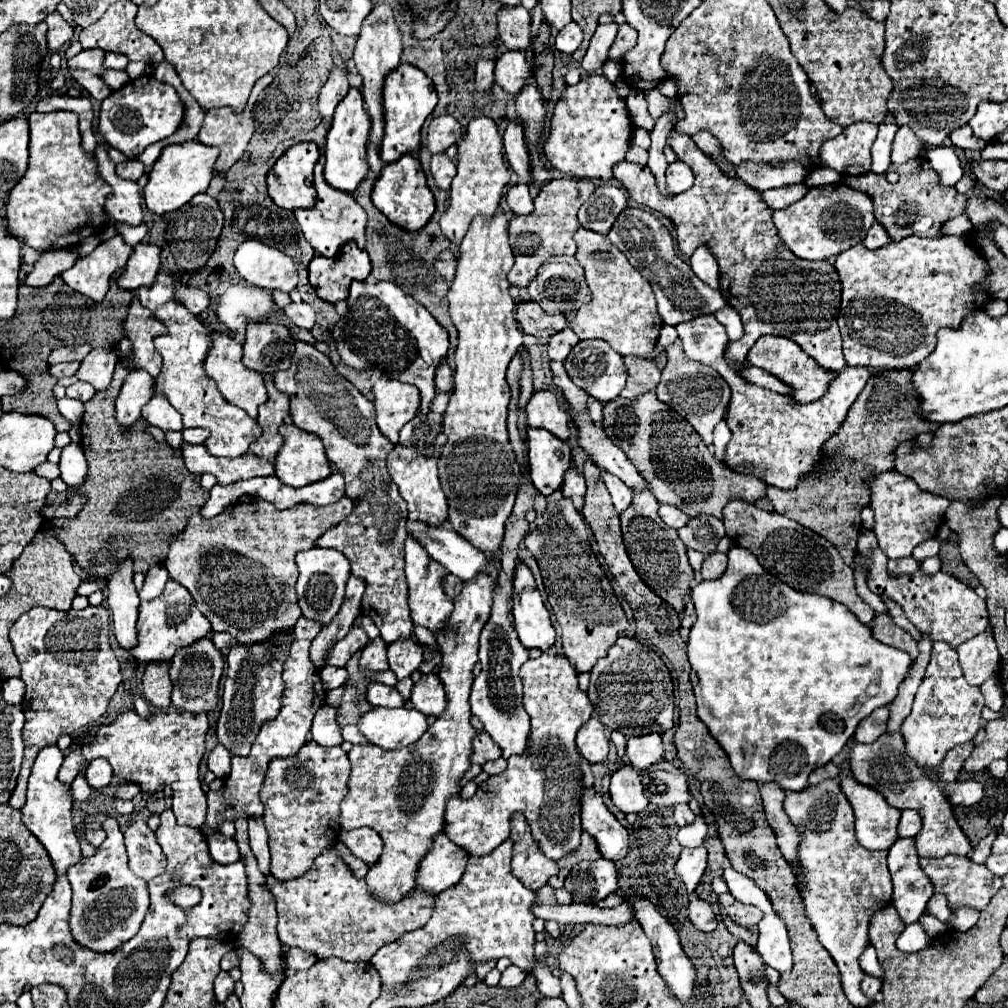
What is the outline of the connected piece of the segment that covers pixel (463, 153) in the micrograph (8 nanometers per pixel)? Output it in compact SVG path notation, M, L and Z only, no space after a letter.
M490 117L472 119L462 143L458 143L458 173L450 187L450 207L444 211L440 219L442 233L458 247L458 243L464 239L470 227L470 221L476 215L490 217L498 211L498 201L508 183L510 169L508 163L504 161L502 137L498 133L496 123Z

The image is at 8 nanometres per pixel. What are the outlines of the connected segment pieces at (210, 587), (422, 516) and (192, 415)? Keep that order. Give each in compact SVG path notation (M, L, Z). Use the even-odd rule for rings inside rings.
M254 497L254 501L248 503L236 501L228 505L222 513L218 513L212 519L194 513L186 529L170 541L170 551L164 561L164 567L168 569L174 581L178 581L190 591L190 595L194 597L194 605L210 621L214 633L226 631L242 645L262 643L278 633L292 631L302 615L298 607L298 595L294 589L298 579L298 565L294 559L296 553L312 549L316 545L316 539L328 529L336 527L340 521L344 521L350 515L350 511L352 501L348 497L342 497L340 501L324 507L302 503L290 509L276 509L272 503Z
M418 413L410 423L402 427L400 441L388 455L388 471L398 485L402 499L408 503L408 511L418 521L430 523L434 527L440 527L448 521L448 501L438 479L438 457L444 443L446 435L442 433L442 427L438 423L422 419L422 413Z
M158 273L156 283L148 287L140 287L138 301L142 307L150 309L168 329L166 335L160 335L154 339L156 351L162 355L162 371L156 379L158 391L162 391L170 405L182 413L184 427L206 427L212 431L210 439L204 443L212 455L218 457L240 457L248 453L250 443L254 443L262 435L262 427L258 425L256 419L248 417L246 411L238 409L236 405L230 405L222 393L216 389L216 383L206 375L204 371L204 361L206 355L212 347L210 331L202 325L202 321L192 315L182 303L174 299L174 289L180 287L182 283L170 275L170 273Z

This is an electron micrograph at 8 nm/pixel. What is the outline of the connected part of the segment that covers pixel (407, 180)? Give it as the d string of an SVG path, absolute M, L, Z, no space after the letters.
M404 155L396 163L390 163L382 169L372 191L372 201L394 225L406 231L422 229L432 219L434 209L436 209L436 199L432 191L428 189L426 175L420 167L420 161L414 155Z

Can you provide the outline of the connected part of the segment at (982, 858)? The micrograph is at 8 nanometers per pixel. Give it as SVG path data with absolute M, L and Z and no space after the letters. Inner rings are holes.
M994 829L990 835L984 837L976 847L974 847L974 851L972 851L972 855L970 855L970 859L972 861L976 861L976 863L986 863L986 859L988 859L988 855L992 853L992 841L994 841L998 831Z

